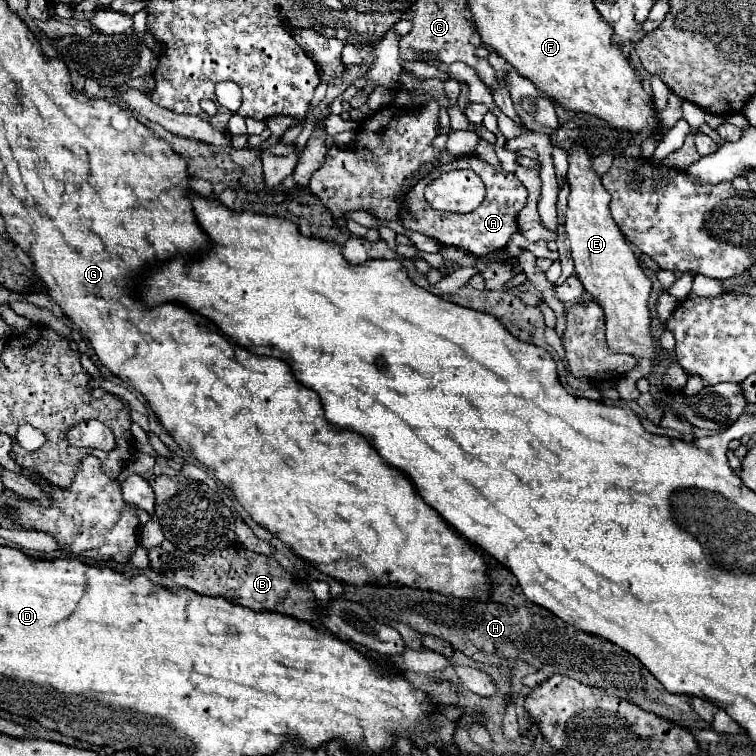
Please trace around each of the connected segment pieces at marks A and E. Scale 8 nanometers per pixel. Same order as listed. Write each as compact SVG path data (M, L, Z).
M464 155L460 157L456 163L450 163L446 167L442 167L442 171L450 171L450 169L472 169L474 173L480 175L480 179L486 183L486 199L480 207L476 207L476 211L470 211L470 213L450 213L450 215L444 215L440 211L434 211L426 199L424 199L424 187L434 179L434 175L426 175L424 179L420 179L408 193L406 197L406 207L410 209L410 213L404 213L404 221L402 223L406 229L410 231L418 231L418 233L424 233L444 245L458 245L470 253L476 253L476 255L484 255L484 253L490 253L492 249L498 249L498 247L504 247L508 243L508 239L516 233L518 225L516 225L516 219L518 219L518 211L524 207L526 203L526 187L522 185L522 181L514 175L514 173L506 173L502 167L492 167L488 163L484 163L482 159L478 159L476 155Z
M572 147L568 161L570 197L566 211L566 233L570 237L576 275L584 289L604 309L606 343L616 353L628 353L636 359L652 359L652 363L658 363L660 357L656 353L656 339L652 337L652 315L648 303L652 283L640 269L634 251L610 215L610 193L602 187L600 175L592 171L588 153L582 147Z

